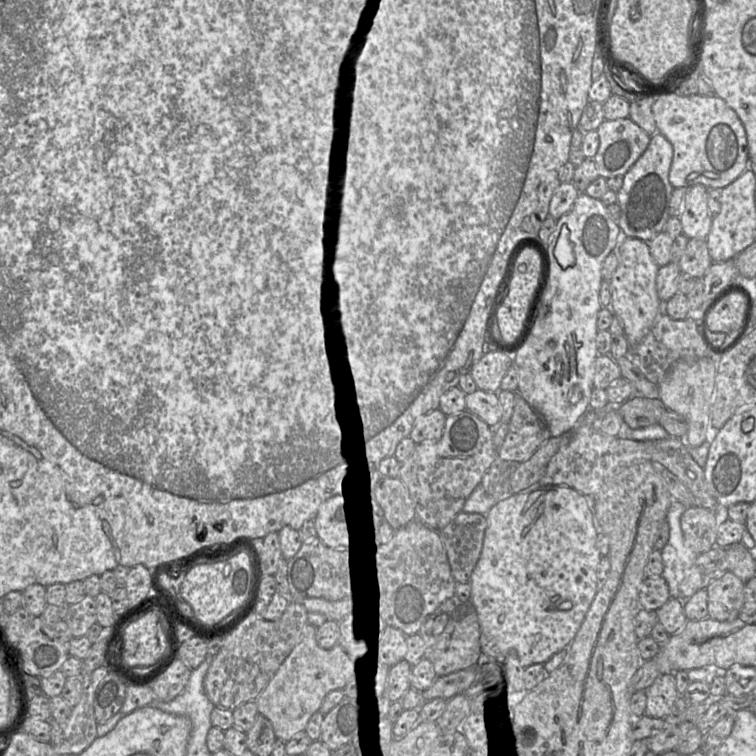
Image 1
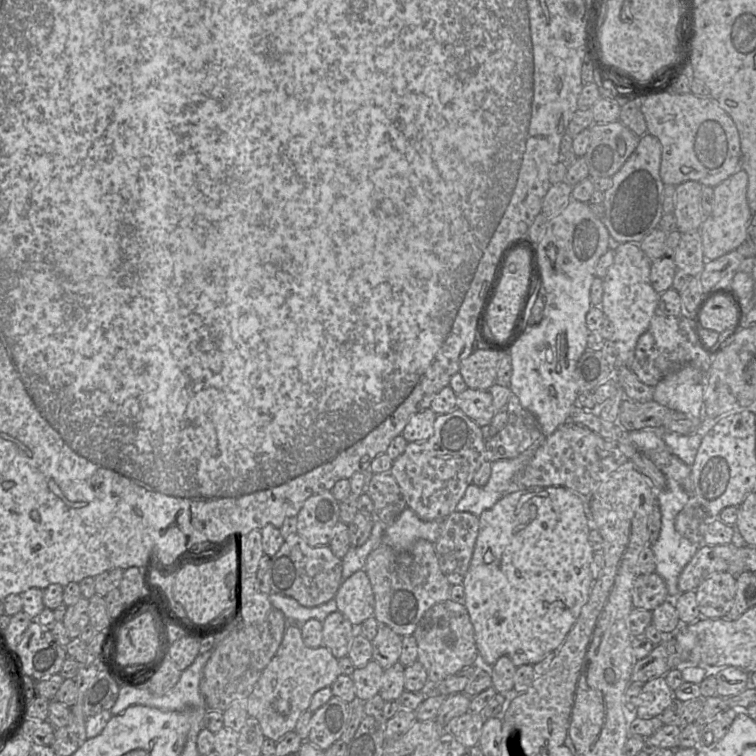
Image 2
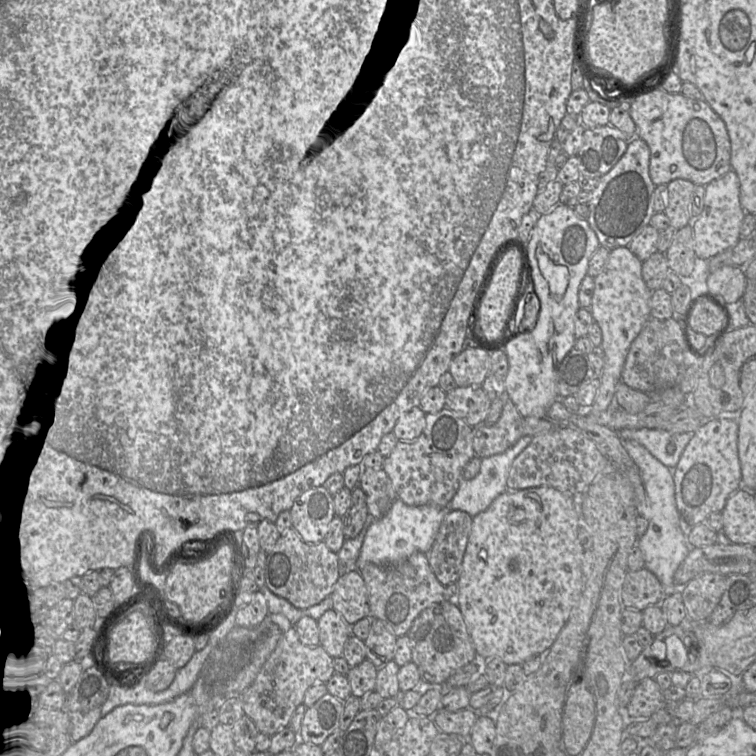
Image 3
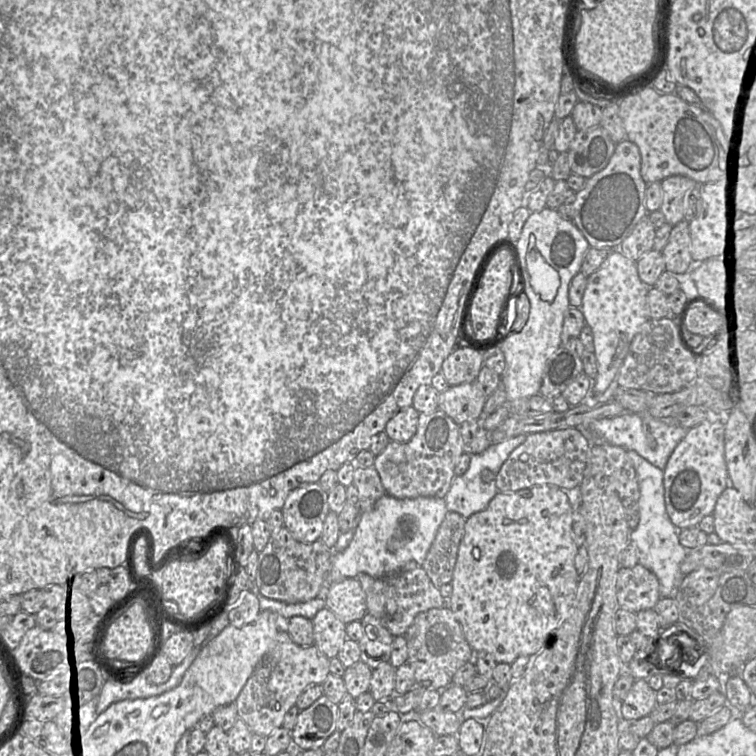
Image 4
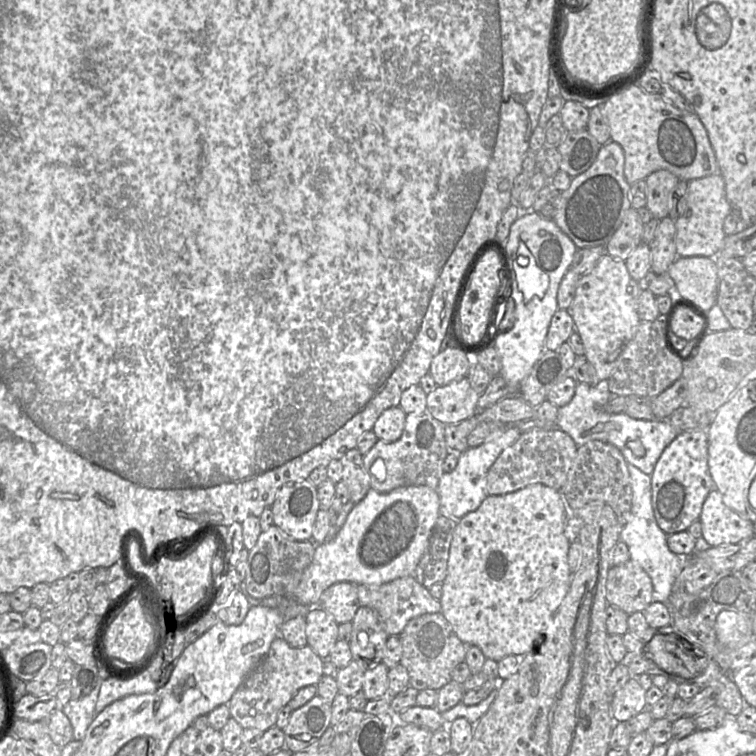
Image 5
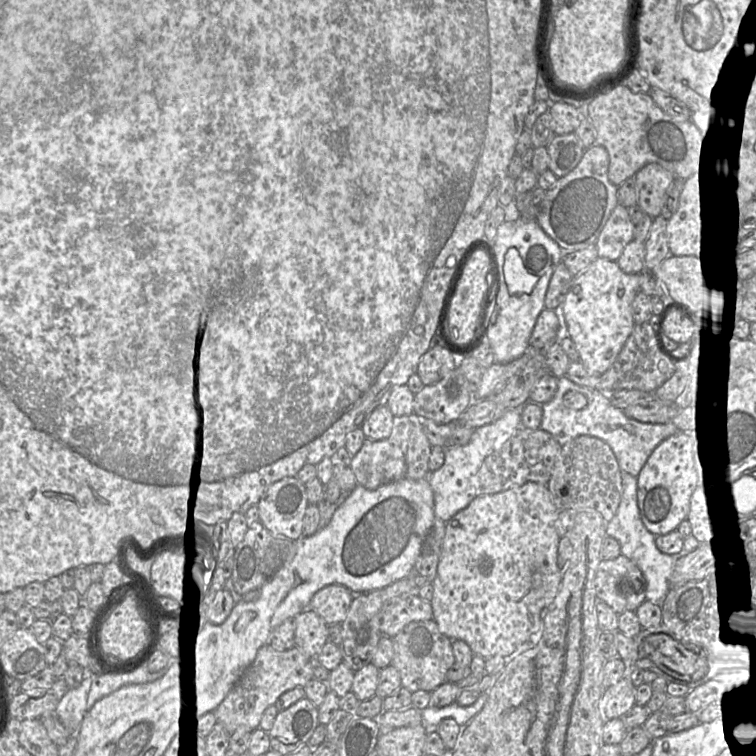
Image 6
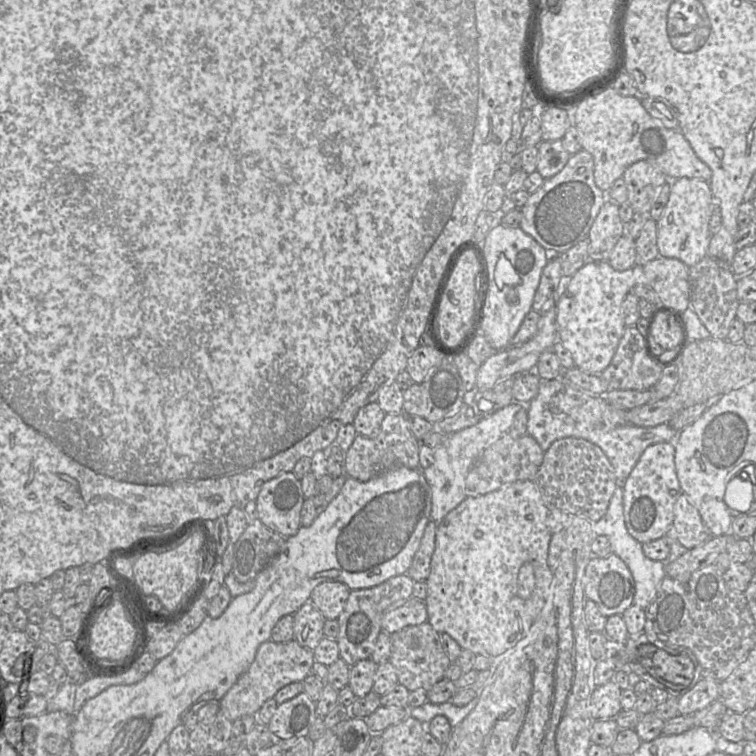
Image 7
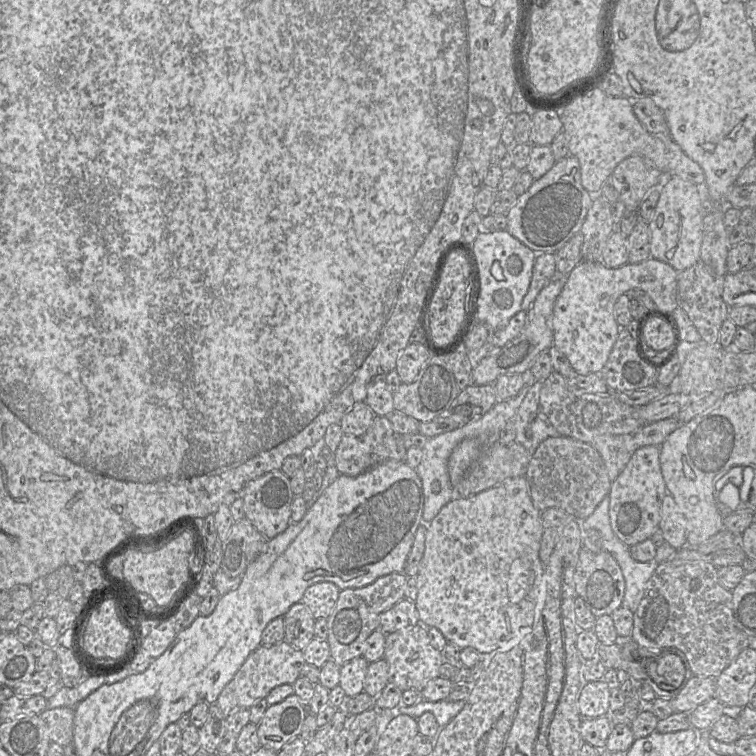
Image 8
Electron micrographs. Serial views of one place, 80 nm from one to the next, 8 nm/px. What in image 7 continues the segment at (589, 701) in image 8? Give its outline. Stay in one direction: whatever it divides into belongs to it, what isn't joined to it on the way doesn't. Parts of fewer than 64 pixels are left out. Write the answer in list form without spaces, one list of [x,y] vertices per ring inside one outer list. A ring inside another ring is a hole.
[[[613,682],[597,686],[590,697],[590,714],[594,720],[615,719],[622,711],[622,689]]]

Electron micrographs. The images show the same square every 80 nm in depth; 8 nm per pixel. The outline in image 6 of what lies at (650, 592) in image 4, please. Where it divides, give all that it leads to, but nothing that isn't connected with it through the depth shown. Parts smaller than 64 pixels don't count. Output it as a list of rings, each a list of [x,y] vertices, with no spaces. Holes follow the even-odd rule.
[[[621,554],[615,559],[602,559],[595,574],[597,599],[608,604],[616,613],[636,611],[646,601],[646,581],[638,566]]]

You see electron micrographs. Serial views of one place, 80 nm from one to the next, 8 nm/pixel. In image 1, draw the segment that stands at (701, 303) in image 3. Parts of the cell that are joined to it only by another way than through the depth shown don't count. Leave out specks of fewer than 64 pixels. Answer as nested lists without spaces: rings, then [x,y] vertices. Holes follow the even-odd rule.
[[[739,289],[724,297],[706,316],[707,329],[728,334],[740,328],[746,319],[751,299],[748,289]]]

